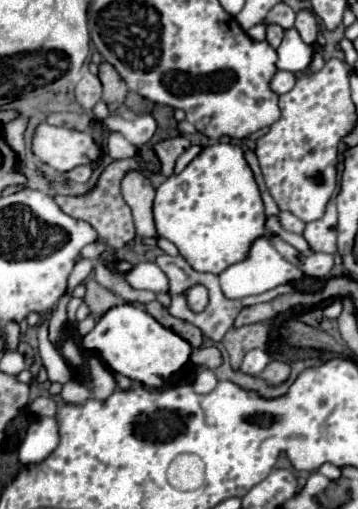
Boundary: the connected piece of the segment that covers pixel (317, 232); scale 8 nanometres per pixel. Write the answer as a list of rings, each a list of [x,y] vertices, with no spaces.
[[[327,203],[327,211],[321,219],[307,223],[303,237],[307,239],[309,247],[313,251],[323,251],[323,253],[335,253],[337,251],[337,209],[335,203]]]

